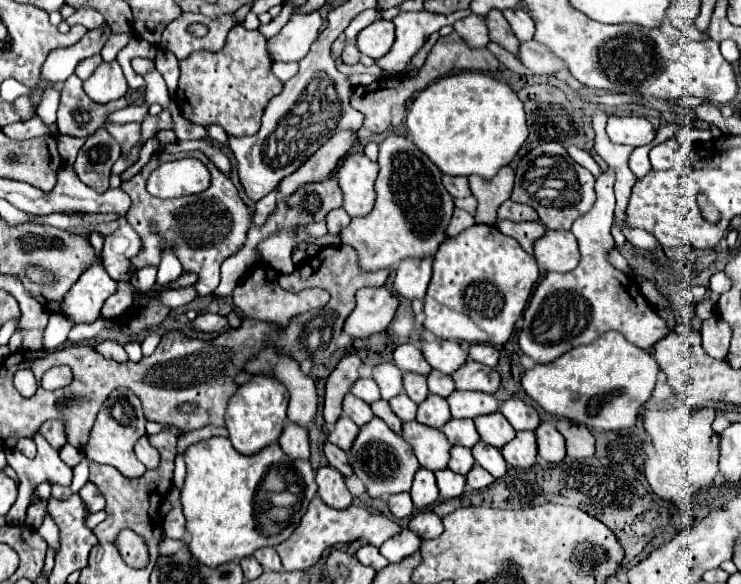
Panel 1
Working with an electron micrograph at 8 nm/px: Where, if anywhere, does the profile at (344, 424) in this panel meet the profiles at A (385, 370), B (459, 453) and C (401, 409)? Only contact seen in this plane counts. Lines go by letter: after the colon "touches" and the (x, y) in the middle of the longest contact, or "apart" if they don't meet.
A: apart
B: apart
C: apart

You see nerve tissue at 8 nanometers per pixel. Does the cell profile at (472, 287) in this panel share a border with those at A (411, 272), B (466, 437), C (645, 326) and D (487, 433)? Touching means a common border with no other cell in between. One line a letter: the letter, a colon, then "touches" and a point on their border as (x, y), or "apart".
A: touches (431, 275)
B: apart
C: touches (531, 294)
D: apart

